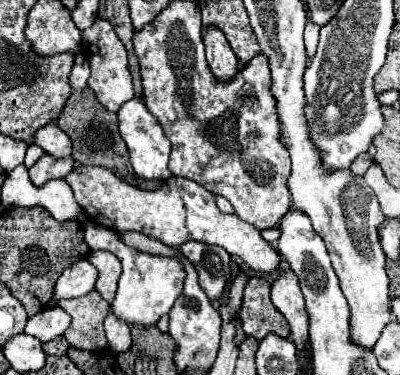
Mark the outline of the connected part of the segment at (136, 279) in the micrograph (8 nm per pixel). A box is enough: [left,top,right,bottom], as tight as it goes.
[85,222,185,328]

